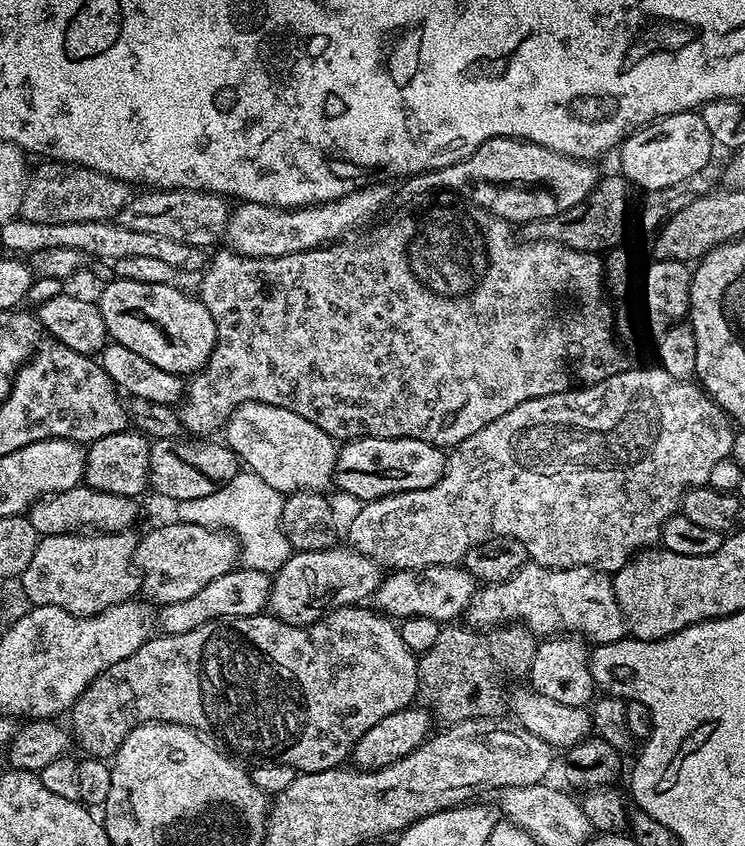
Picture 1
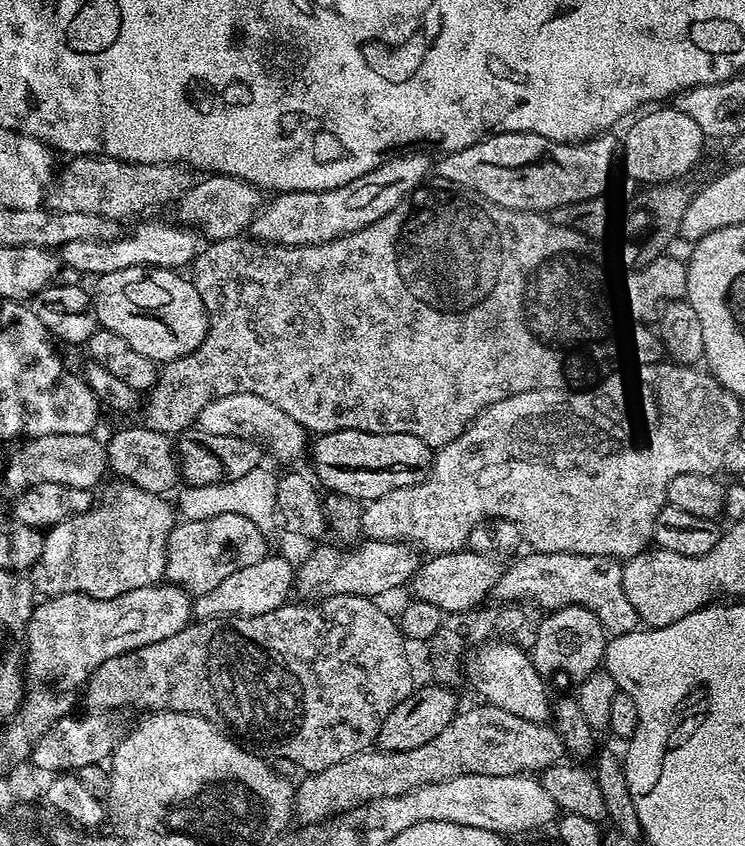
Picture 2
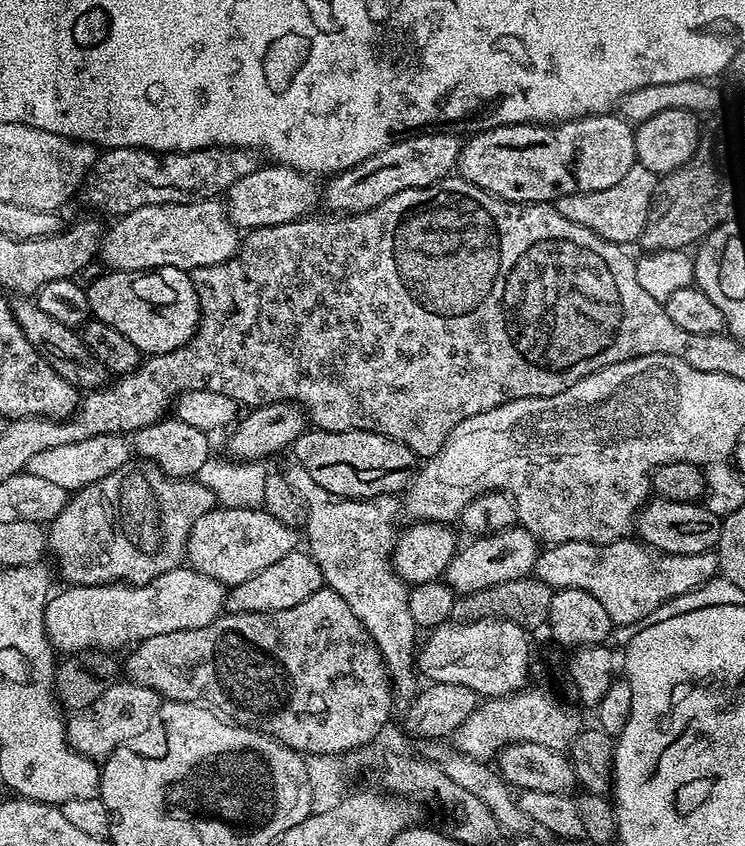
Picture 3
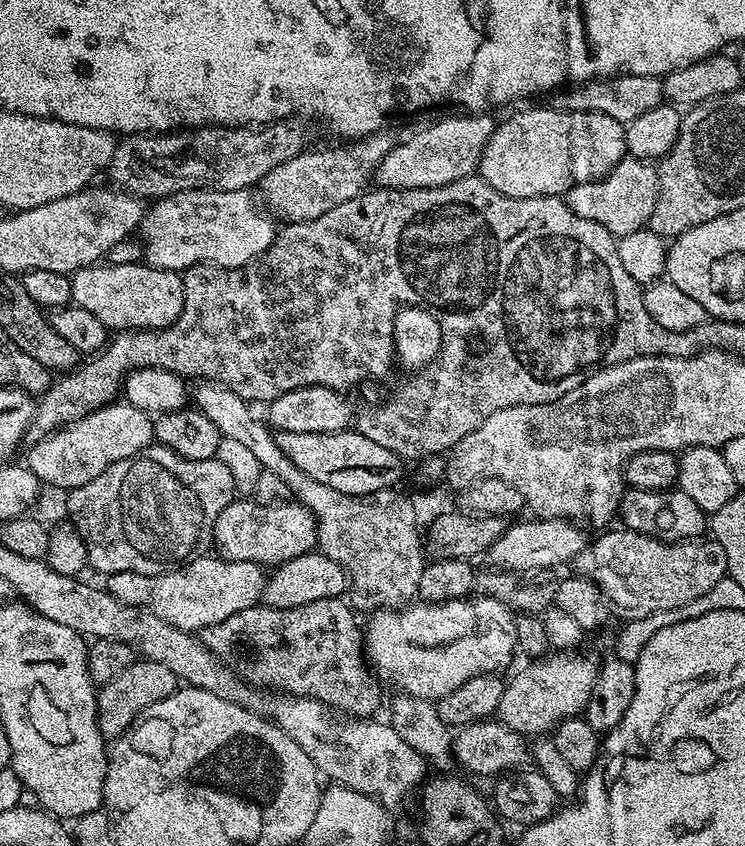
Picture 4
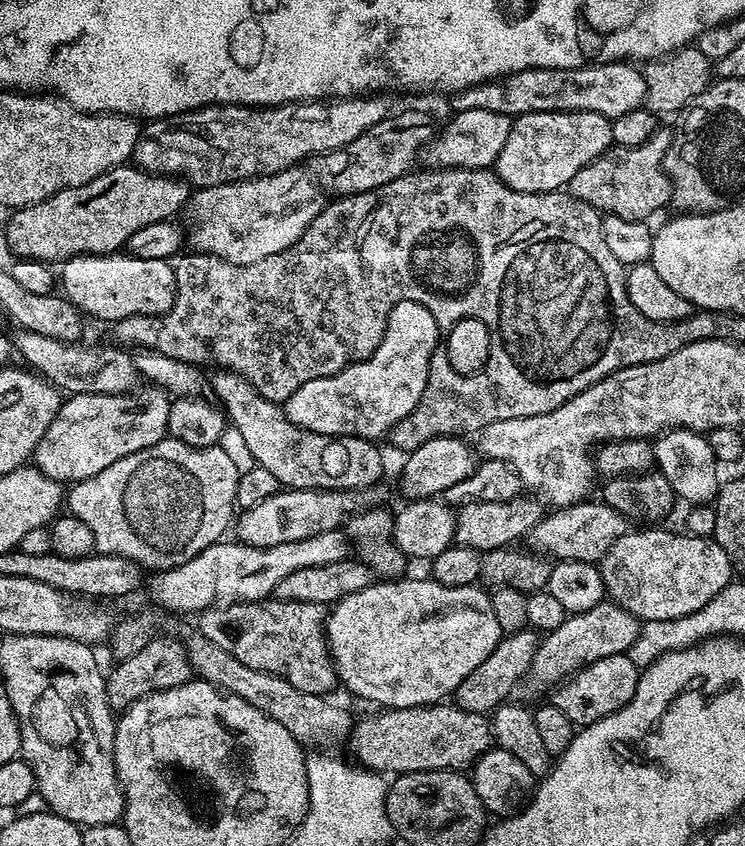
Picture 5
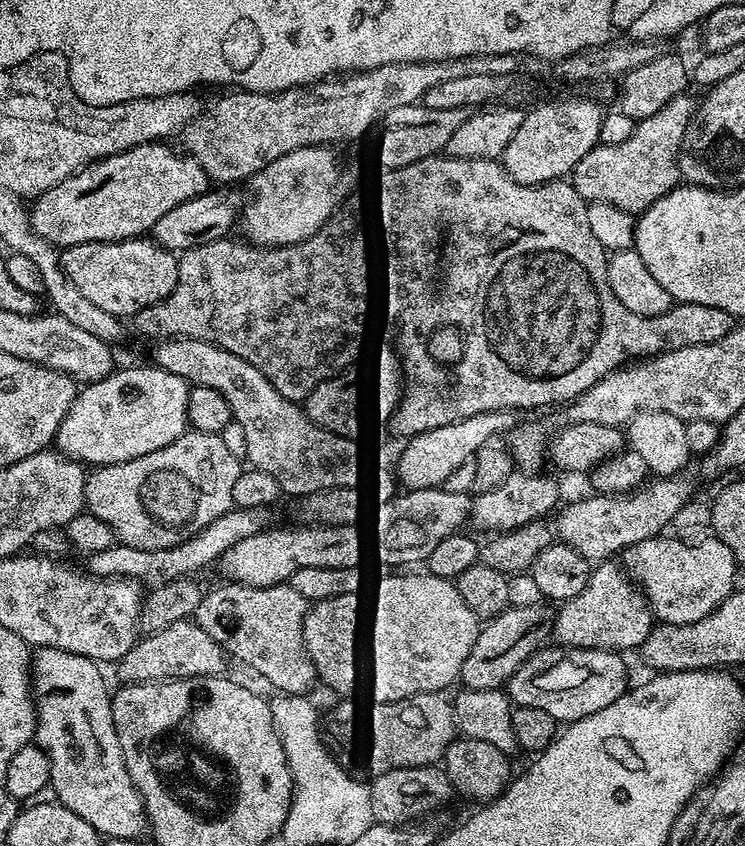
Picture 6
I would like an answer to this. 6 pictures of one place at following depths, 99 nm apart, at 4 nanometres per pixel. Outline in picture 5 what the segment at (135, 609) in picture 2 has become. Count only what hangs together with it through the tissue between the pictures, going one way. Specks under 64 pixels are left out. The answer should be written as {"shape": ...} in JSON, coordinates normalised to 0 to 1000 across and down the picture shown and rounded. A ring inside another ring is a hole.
{"shape":[[[456,626],[421,631],[421,636],[408,636],[405,641],[379,641],[379,645],[361,648],[342,648],[321,641],[301,642],[287,642],[271,650],[271,655],[255,660],[255,664],[205,680],[200,690],[197,687],[196,700],[199,695],[200,702],[211,709],[208,713],[216,720],[267,726],[275,719],[297,712],[361,708],[369,701],[373,688],[379,688],[379,683],[385,683],[388,678],[395,678],[395,674],[412,674],[416,669],[443,669],[443,664],[459,664],[470,657],[470,638]]]}

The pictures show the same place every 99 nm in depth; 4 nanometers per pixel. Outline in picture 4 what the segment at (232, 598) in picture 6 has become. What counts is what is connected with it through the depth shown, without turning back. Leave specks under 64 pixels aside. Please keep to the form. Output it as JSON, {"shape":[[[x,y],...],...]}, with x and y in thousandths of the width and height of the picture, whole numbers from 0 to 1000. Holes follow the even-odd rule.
{"shape":[[[439,704],[427,712],[411,712],[411,716],[395,716],[393,719],[361,719],[358,716],[345,716],[332,719],[319,726],[309,726],[298,735],[287,740],[272,743],[271,755],[274,762],[279,765],[289,775],[299,778],[334,810],[356,813],[358,816],[380,816],[389,823],[415,823],[417,827],[431,827],[439,837],[450,839],[467,849],[494,849],[501,845],[499,840],[510,832],[510,813],[498,788],[491,784],[491,772],[489,770],[489,759],[486,755],[485,743],[478,743],[479,725],[474,722],[466,713],[460,714],[460,708],[450,704]]]}

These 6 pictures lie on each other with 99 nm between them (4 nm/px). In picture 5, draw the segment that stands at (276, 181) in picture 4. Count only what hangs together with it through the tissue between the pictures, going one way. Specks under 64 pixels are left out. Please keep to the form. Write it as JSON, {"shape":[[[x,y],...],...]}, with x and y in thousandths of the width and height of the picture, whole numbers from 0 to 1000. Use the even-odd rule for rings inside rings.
{"shape":[[[536,132],[497,149],[497,154],[475,163],[475,168],[434,180],[417,190],[419,207],[442,233],[474,232],[518,220],[518,215],[529,215],[529,210],[544,207],[557,195],[553,193],[561,189],[566,176],[585,164],[588,151],[569,132]]]}

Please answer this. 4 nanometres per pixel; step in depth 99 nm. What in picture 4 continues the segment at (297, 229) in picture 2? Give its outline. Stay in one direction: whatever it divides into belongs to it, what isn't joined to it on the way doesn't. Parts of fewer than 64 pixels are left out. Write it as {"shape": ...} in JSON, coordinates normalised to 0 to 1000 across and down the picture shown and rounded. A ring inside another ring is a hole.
{"shape":[[[601,135],[597,142],[585,142],[576,151],[554,158],[549,165],[528,169],[523,182],[513,187],[505,197],[502,213],[511,222],[587,222],[599,220],[611,213],[619,213],[635,207],[644,197],[647,177],[652,177],[652,168],[658,168],[660,155],[666,151],[667,143],[659,142],[655,135]]]}

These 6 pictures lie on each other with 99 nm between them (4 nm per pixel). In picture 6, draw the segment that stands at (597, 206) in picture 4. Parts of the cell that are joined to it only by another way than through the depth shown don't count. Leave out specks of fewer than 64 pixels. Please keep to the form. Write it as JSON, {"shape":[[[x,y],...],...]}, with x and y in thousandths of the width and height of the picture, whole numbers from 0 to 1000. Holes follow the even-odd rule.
{"shape":[[[919,111],[905,116],[883,135],[858,143],[840,168],[800,171],[765,206],[765,215],[783,236],[817,241],[847,253],[863,253],[883,234],[914,221],[913,174],[923,147],[937,131],[936,119]]]}

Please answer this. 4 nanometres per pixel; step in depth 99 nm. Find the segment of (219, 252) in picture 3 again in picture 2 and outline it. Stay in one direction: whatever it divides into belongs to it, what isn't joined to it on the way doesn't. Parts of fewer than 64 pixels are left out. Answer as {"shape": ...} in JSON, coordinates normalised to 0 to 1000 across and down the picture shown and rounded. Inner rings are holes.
{"shape":[[[199,260],[177,275],[164,277],[156,284],[122,284],[121,286],[89,286],[78,294],[82,313],[105,319],[114,329],[133,329],[137,324],[153,324],[153,319],[170,317],[228,317],[242,319],[256,313],[271,292],[271,284],[259,271],[240,264],[219,265],[215,260]]]}

